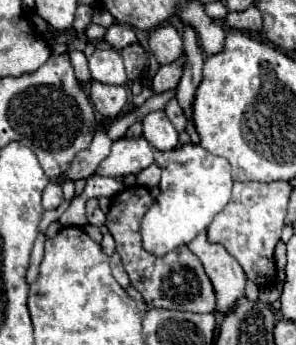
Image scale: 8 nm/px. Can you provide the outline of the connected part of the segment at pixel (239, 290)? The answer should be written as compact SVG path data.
M205 233L197 235L189 243L189 249L199 257L207 277L213 283L215 297L217 297L215 311L221 315L233 313L233 309L237 307L237 301L245 297L247 277L241 265L227 251L223 251L223 247L207 243Z

